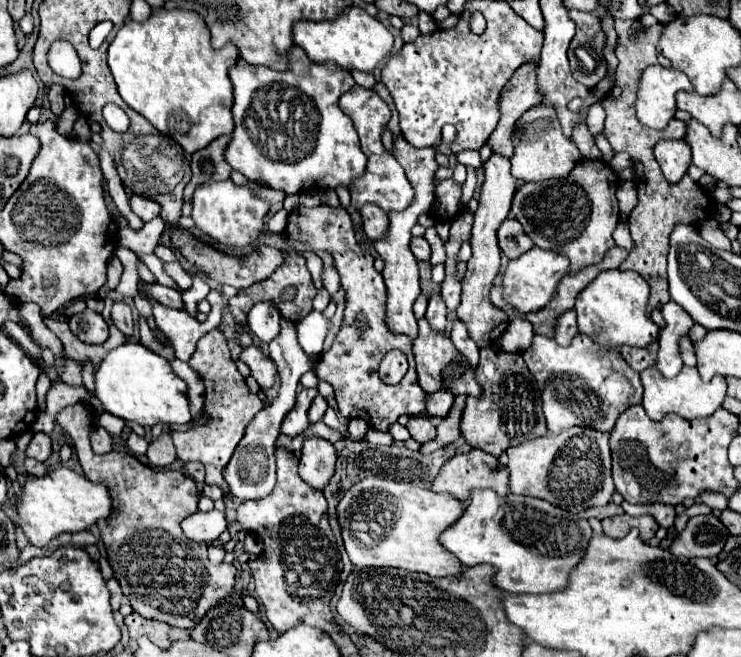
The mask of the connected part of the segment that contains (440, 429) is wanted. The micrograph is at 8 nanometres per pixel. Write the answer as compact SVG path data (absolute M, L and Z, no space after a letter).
M457 395L455 397L455 403L451 407L451 413L447 413L447 417L437 425L437 437L429 443L423 443L419 453L433 453L453 441L457 441L461 437L459 433L459 421L461 421L461 413L463 413L463 407L465 407L465 395Z

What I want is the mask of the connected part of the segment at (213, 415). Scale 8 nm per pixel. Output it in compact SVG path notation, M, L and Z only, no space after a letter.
M213 329L211 333L207 333L205 337L199 339L197 351L191 357L189 367L203 377L205 413L209 415L209 423L203 427L185 431L185 433L173 431L171 437L173 437L175 449L177 449L177 457L185 463L187 461L203 463L205 465L205 483L217 483L223 489L223 495L227 497L229 489L227 489L227 483L223 481L223 469L227 467L237 443L241 441L245 427L255 417L255 413L265 407L265 403L257 395L249 393L245 379L241 377L241 373L237 371L231 355L229 355L225 335L219 329Z

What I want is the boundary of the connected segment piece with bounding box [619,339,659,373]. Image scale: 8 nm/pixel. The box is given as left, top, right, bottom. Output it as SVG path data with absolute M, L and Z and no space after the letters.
M657 339L647 347L647 349L631 349L631 347L623 347L619 349L619 353L623 355L623 359L635 369L635 371L643 371L647 367L651 367L651 361L655 361L655 353L659 349Z

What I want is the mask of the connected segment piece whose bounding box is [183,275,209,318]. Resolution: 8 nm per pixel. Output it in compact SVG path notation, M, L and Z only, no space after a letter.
M193 275L193 287L191 287L187 293L183 293L185 309L189 311L192 317L196 317L197 303L199 303L201 299L205 299L207 295L209 295L209 285L207 285L201 277L195 277L195 275Z

